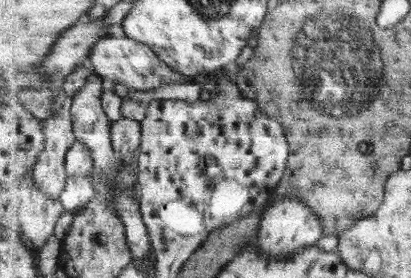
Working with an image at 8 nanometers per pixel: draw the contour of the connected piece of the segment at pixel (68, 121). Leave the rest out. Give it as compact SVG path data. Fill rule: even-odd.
M56 93L56 102L54 102L54 114L50 118L46 118L43 121L44 135L46 135L46 146L44 151L39 154L39 159L33 168L33 175L35 176L35 183L42 189L47 195L52 195L55 199L59 199L59 196L64 192L67 185L67 168L66 158L68 150L71 145L77 140L73 130L72 121L72 105L74 99L67 94Z

